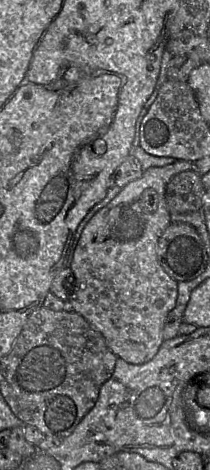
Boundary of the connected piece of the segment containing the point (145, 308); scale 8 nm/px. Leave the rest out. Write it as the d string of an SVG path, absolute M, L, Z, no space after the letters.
M176 160L171 164L160 167L150 167L143 171L140 178L137 178L126 186L102 209L100 209L86 224L83 229L77 246L73 252L70 261L70 268L75 275L75 293L69 299L69 303L73 307L73 311L80 314L95 330L97 330L104 338L109 349L118 357L131 364L144 364L150 361L158 352L162 342L162 329L165 320L170 311L174 308L177 299L177 282L172 279L161 267L157 258L157 244L160 236L171 223L170 212L165 199L165 191L167 183L170 179L186 170L194 170L194 162Z

